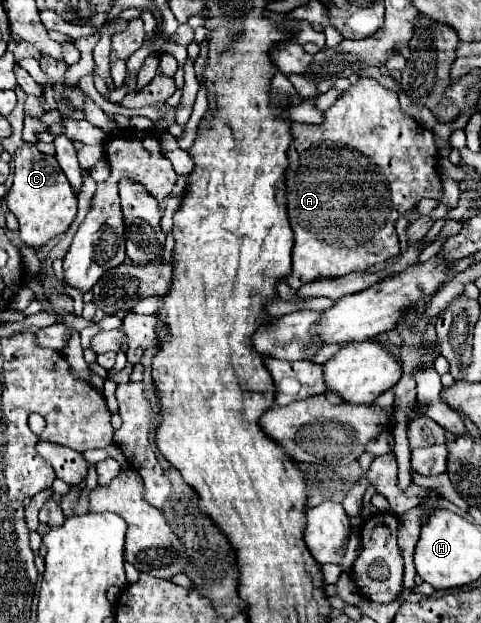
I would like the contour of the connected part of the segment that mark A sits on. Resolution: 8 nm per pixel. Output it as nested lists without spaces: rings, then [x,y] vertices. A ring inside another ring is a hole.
[[[363,77],[359,79],[357,85],[351,85],[337,101],[331,105],[331,109],[325,111],[325,121],[321,125],[305,125],[305,123],[293,123],[291,127],[293,133],[293,143],[289,149],[289,169],[287,169],[287,211],[291,219],[291,227],[295,231],[295,247],[293,247],[293,273],[285,279],[291,289],[299,289],[305,283],[317,281],[317,279],[335,279],[343,277],[353,271],[365,271],[373,267],[375,263],[383,263],[389,257],[399,255],[399,239],[395,233],[395,221],[401,217],[401,213],[407,213],[417,207],[417,203],[423,197],[431,197],[435,201],[441,201],[443,197],[443,187],[441,179],[437,181],[437,147],[433,141],[433,133],[421,127],[413,117],[409,117],[401,107],[399,107],[399,97],[397,93],[381,87],[375,79]]]

